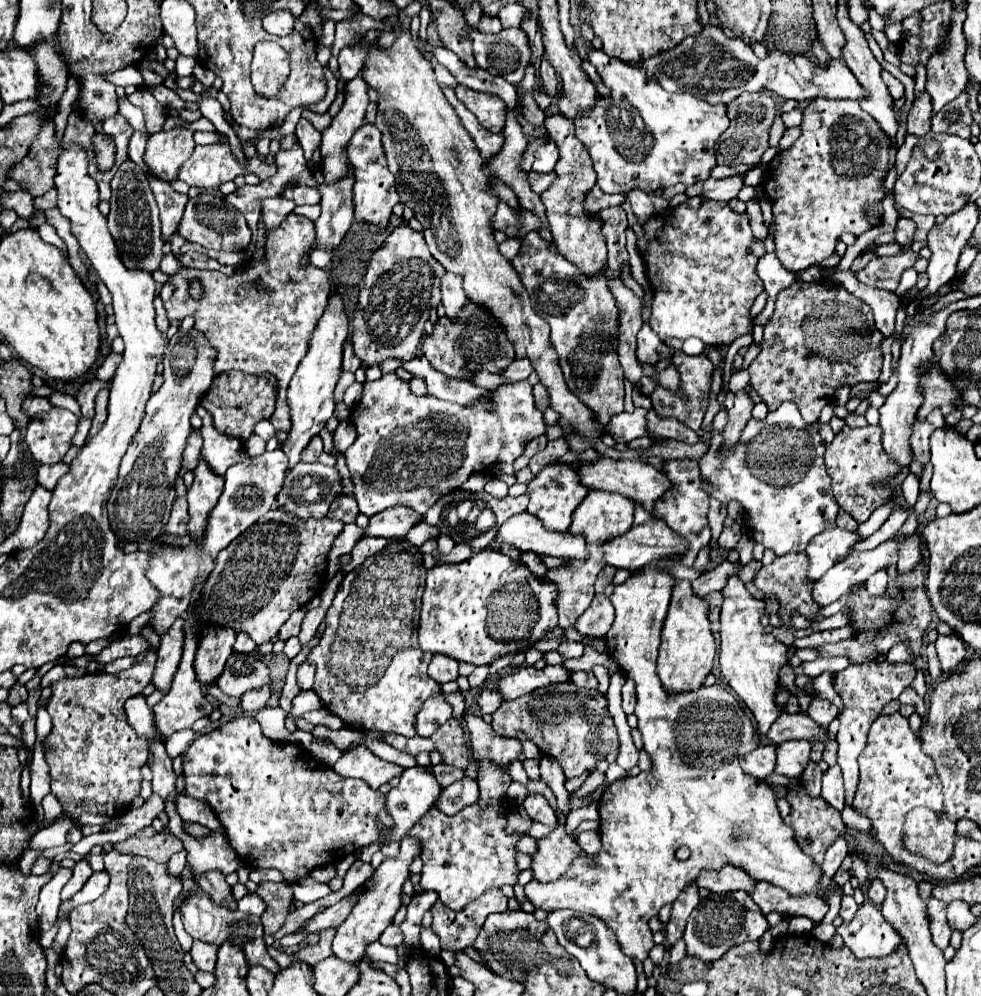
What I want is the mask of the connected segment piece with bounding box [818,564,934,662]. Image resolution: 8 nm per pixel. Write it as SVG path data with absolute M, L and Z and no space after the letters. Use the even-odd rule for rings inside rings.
M918 564L906 576L898 576L896 580L890 580L888 592L884 596L870 598L866 590L860 590L852 600L848 600L848 608L854 610L850 624L856 628L856 634L836 644L818 646L818 652L822 656L848 656L854 662L874 660L878 654L886 654L900 640L908 640L912 654L920 656L922 634L928 628L934 614L930 600L924 592L924 564Z

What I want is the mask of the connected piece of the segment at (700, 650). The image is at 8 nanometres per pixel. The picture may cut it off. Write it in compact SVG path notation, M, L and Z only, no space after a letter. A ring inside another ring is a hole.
M676 580L672 588L670 610L664 620L662 644L658 656L658 676L668 692L688 692L698 690L706 676L712 672L716 658L716 638L710 628L710 604L694 594L688 580Z

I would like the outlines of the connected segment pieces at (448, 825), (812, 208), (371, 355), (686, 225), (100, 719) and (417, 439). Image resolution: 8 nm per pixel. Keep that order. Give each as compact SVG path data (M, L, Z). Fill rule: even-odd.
M464 716L470 730L472 754L478 764L476 780L480 786L480 800L472 806L466 806L454 816L430 808L426 816L422 816L422 820L418 820L418 824L414 824L414 828L410 830L410 834L418 836L424 844L424 852L420 856L424 862L420 880L422 890L434 890L438 898L454 912L460 912L468 906L468 902L478 900L492 886L514 886L520 876L520 868L516 866L516 842L522 834L506 832L508 814L512 810L506 790L512 784L508 766L522 754L522 742L498 736L492 726L482 720L482 716Z
M818 98L804 108L800 138L788 150L782 150L774 156L762 182L766 196L772 200L772 210L776 216L776 256L784 268L790 272L800 272L834 256L834 248L844 232L860 236L868 232L868 228L882 224L870 224L866 210L884 200L884 178L888 172L890 148L892 140L880 128L880 124L860 108L858 102Z
M396 226L384 244L372 254L366 276L360 282L358 306L352 318L352 344L364 366L378 364L386 358L412 360L424 338L424 324L440 306L440 284L446 268L430 256L422 232L410 226Z
M694 196L664 214L650 216L642 228L644 236L638 238L636 246L646 262L648 282L654 292L650 326L660 340L686 340L696 336L704 344L718 348L728 346L738 336L752 332L754 326L750 322L750 308L754 298L764 292L764 284L756 274L756 264L766 254L766 246L764 240L758 240L752 234L748 212L740 214L730 210L728 204Z
M156 652L144 656L134 668L118 672L118 674L84 674L84 676L66 676L54 684L52 696L48 700L48 714L52 716L52 732L44 742L44 756L50 766L50 786L52 794L62 804L62 810L70 818L78 818L82 814L106 814L110 818L120 816L132 806L132 800L140 794L142 774L140 768L146 764L146 740L138 738L138 734L126 724L124 702L140 694L152 680L156 668Z
M384 374L380 380L364 384L362 398L354 406L350 420L358 436L344 456L354 480L354 498L366 516L374 516L392 506L406 506L418 514L426 514L440 496L460 488L474 472L490 470L494 462L512 464L522 454L526 442L546 432L542 412L534 408L532 386L528 382L502 384L490 390L490 396L470 406L460 406L434 396L416 396L410 392L408 382L394 374Z

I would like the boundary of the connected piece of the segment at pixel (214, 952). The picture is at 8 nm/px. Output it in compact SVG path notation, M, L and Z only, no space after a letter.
M194 942L192 950L190 950L190 956L196 964L198 970L202 972L214 972L216 968L216 956L218 956L218 946L214 944L202 944L202 942Z

